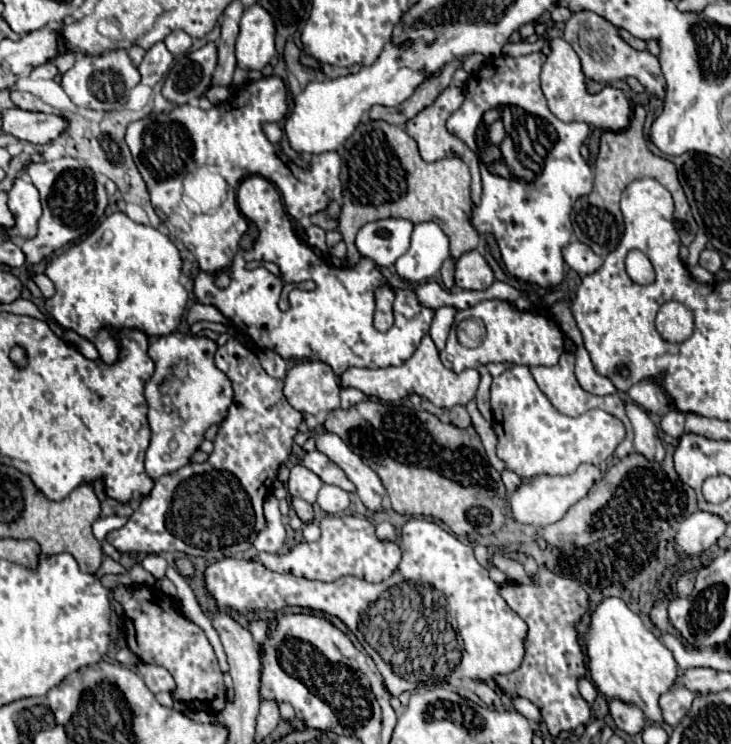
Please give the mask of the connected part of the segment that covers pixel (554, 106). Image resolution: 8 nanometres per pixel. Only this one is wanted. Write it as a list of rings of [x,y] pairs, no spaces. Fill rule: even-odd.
[[[555,37],[551,41],[551,53],[547,55],[547,61],[541,71],[541,89],[547,97],[551,113],[561,121],[585,121],[589,125],[611,129],[611,131],[621,131],[629,125],[629,117],[631,117],[629,99],[619,89],[607,85],[603,87],[601,93],[589,95],[579,57],[571,49],[571,45],[567,45],[567,41],[563,41],[561,37]]]

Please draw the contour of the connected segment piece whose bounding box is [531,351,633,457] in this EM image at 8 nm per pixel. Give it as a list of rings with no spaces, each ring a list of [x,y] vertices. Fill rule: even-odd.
[[[563,351],[563,355],[559,357],[559,363],[553,365],[553,367],[531,367],[531,373],[539,385],[539,389],[545,393],[545,397],[551,401],[551,405],[563,413],[563,415],[569,415],[569,417],[575,417],[575,415],[581,415],[593,407],[597,409],[603,409],[607,413],[611,413],[613,417],[617,417],[619,421],[623,421],[625,425],[625,439],[619,443],[619,447],[615,449],[615,457],[625,457],[627,453],[633,453],[633,429],[631,429],[631,423],[625,415],[625,403],[619,395],[603,395],[603,397],[597,397],[597,395],[591,395],[587,393],[585,389],[581,389],[581,385],[577,383],[575,379],[575,373],[573,373],[573,367],[575,367],[575,355],[569,353],[569,351]]]

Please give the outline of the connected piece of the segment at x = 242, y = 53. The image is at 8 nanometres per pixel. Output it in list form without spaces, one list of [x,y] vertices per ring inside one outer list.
[[[251,5],[239,21],[239,35],[235,43],[237,67],[245,71],[263,69],[275,53],[273,17],[261,5]]]

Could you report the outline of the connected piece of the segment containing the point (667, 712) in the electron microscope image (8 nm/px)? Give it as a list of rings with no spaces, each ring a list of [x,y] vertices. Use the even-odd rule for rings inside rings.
[[[673,687],[667,693],[663,693],[663,697],[659,697],[659,707],[663,709],[663,721],[671,727],[677,725],[683,719],[683,715],[689,711],[695,695],[697,693],[691,693],[685,687],[677,687],[677,689]]]

